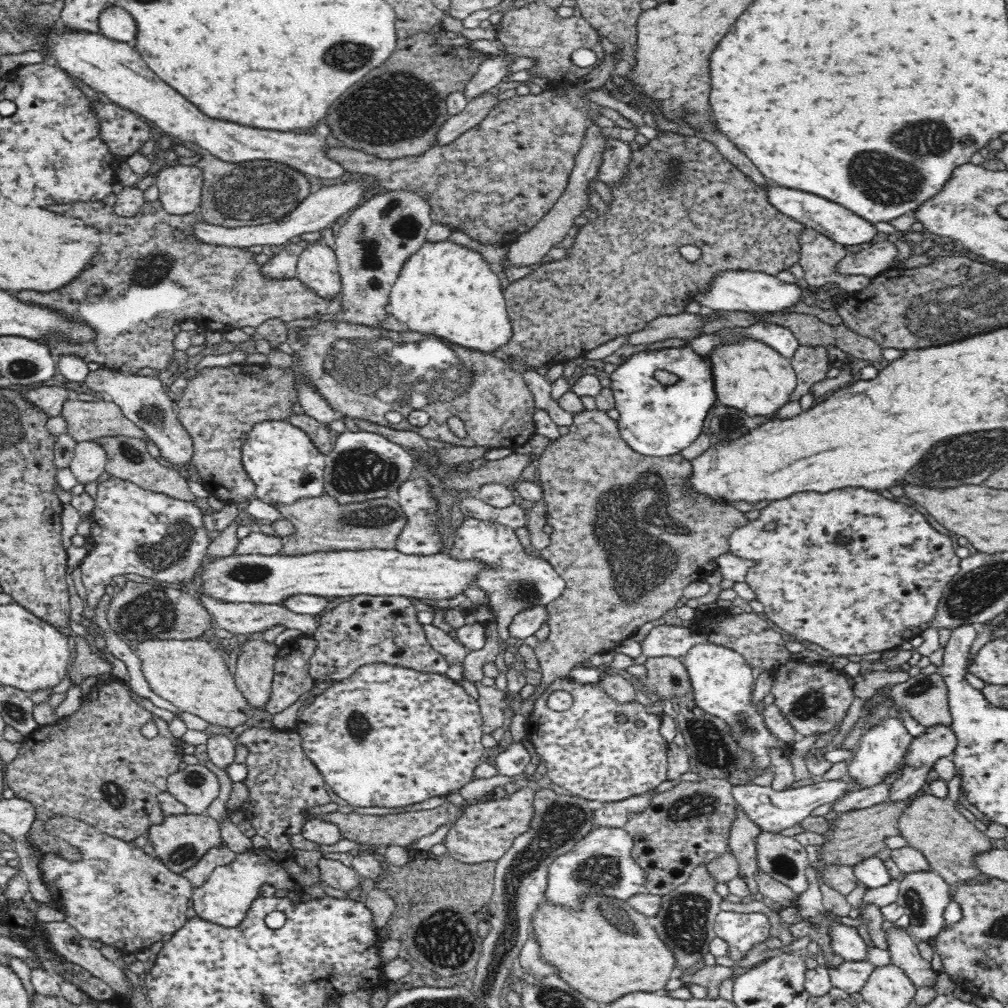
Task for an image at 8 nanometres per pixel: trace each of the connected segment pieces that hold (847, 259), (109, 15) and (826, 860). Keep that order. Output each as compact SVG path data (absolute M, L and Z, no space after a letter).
M876 242L867 249L862 249L861 252L849 253L842 258L836 264L836 273L842 276L864 275L872 278L884 273L896 256L897 250L894 243Z
M112 4L100 11L98 19L99 32L106 38L128 43L134 47L136 24L134 18L116 4Z
M909 797L907 800L900 800L900 802L892 802L893 804L884 805L878 804L872 806L871 808L866 808L863 810L853 811L850 813L845 813L839 818L832 820L832 824L830 824L830 828L826 829L823 832L824 842L822 844L814 846L817 852L817 856L819 856L819 862L824 866L850 866L856 864L859 860L862 860L864 857L875 856L875 854L882 848L885 848L882 840L886 838L886 836L898 836L898 818L900 818L900 814L908 806L910 806L910 800L914 800L913 797Z

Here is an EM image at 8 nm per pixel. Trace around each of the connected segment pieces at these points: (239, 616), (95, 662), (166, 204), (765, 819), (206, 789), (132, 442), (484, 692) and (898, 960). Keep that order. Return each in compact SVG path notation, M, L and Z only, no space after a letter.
M200 596L200 601L212 613L218 626L224 628L224 630L228 630L228 632L232 632L232 634L244 634L246 636L260 635L270 627L280 624L280 626L285 626L285 628L296 628L304 636L312 636L318 630L318 626L320 626L320 615L293 613L286 605L256 603L228 604L227 602L212 600L207 596Z
M76 635L75 648L77 657L75 658L75 667L71 673L73 683L81 684L84 677L90 675L102 676L111 675L113 665L106 659L98 657L90 651L90 647L82 637Z
M198 165L162 166L157 171L154 183L160 191L159 200L165 212L188 215L199 210L203 172Z
M845 774L836 780L822 780L797 787L794 789L774 790L769 786L760 786L752 783L736 784L731 786L732 798L743 809L743 812L764 832L774 831L793 827L808 818L810 812L824 804L833 803L846 792L852 792L862 789L863 786L856 778Z
M188 765L167 778L167 791L188 808L190 814L205 814L220 792L216 776L204 765Z
M116 435L96 438L94 441L98 441L104 447L107 454L105 471L112 477L133 482L146 490L164 493L172 498L188 501L194 501L196 498L190 489L188 489L186 480L180 476L175 468L158 458L152 457L148 453L147 443L139 438Z
M481 681L472 682L480 693L479 708L482 716L482 733L492 734L501 728L504 721L504 692L499 692L494 687L484 686Z
M897 925L890 926L886 933L886 944L890 953L890 963L899 966L916 985L934 984L934 971L930 963L922 959L918 951L916 937L910 935L910 929Z

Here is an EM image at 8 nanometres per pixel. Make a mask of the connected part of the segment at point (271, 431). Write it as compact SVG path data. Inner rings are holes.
M287 419L255 424L243 442L241 459L249 478L256 485L257 496L268 504L270 501L288 504L324 493L325 455L306 431Z

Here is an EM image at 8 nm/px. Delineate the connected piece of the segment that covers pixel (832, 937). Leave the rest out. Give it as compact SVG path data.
M828 913L823 924L827 926L828 946L832 953L840 955L844 961L866 961L868 947L856 927L836 921Z

